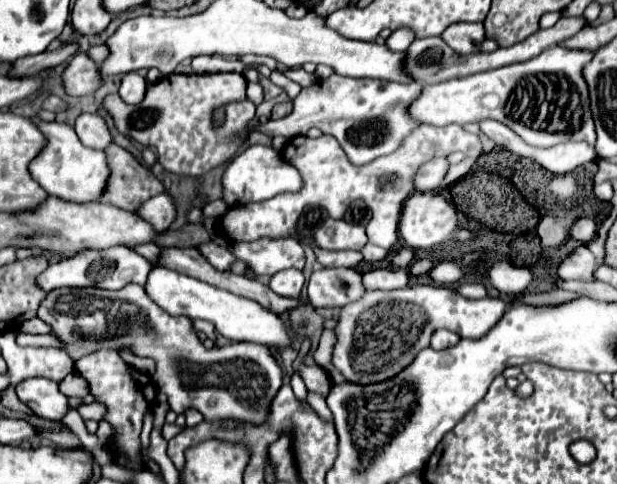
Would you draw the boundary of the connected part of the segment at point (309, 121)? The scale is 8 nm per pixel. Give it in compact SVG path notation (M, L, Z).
M330 75L328 79L314 81L304 87L294 99L294 111L284 119L270 119L266 123L250 125L246 131L262 131L268 137L282 135L286 139L296 135L306 135L310 127L318 127L322 133L334 135L344 149L346 157L354 165L364 165L376 157L392 153L408 133L412 133L416 121L404 117L404 105L410 105L412 97L420 93L420 83L400 85L380 79L350 79L340 75Z

